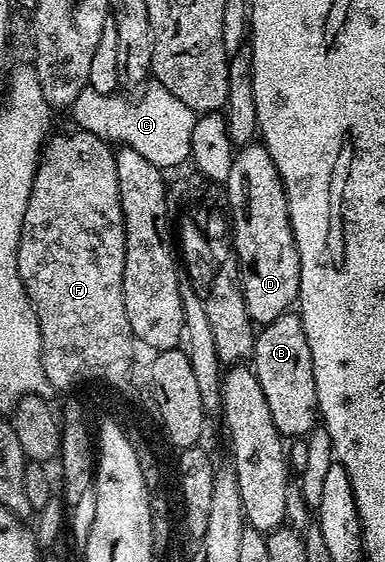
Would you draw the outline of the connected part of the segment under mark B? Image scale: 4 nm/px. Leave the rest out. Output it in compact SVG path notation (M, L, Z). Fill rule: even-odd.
M286 313L274 321L263 324L257 334L256 344L252 350L250 366L258 377L258 385L262 385L262 393L266 397L266 405L270 405L270 417L274 417L274 429L285 440L291 441L299 437L306 437L317 426L318 393L314 383L314 357L310 355L310 341L306 339L306 329L302 325L299 314Z

